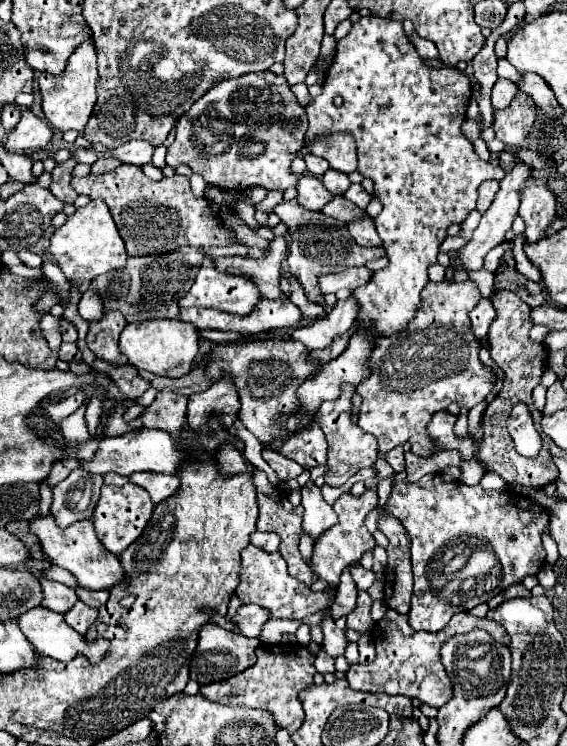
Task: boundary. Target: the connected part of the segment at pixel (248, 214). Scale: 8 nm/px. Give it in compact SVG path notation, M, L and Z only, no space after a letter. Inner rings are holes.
M236 202L236 204L232 204L232 208L234 208L234 210L238 210L238 216L242 216L242 218L248 222L248 226L250 226L250 228L254 228L254 230L256 230L256 228L260 228L260 224L258 224L258 222L256 222L256 218L254 218L254 212L256 212L256 210L254 210L250 204Z

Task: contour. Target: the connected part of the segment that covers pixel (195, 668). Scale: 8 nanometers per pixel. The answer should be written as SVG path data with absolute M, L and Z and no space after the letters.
M204 624L198 634L198 646L190 660L190 678L196 680L198 684L210 684L210 682L220 682L220 680L226 680L244 672L246 668L256 664L258 644L260 644L258 638L230 634L228 630L222 630L220 626Z

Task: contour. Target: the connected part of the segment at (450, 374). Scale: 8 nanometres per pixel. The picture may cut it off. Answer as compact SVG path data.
M472 280L468 282L428 282L426 288L422 290L422 302L420 308L416 310L418 314L414 320L400 332L390 334L390 336L376 336L374 338L374 348L368 358L370 366L370 376L364 378L358 386L356 392L362 396L362 408L360 408L360 418L358 426L372 434L378 440L378 450L384 454L392 450L394 446L404 446L406 442L412 446L412 452L422 458L430 458L436 452L440 452L438 444L428 436L428 422L438 410L446 410L452 402L464 408L474 408L480 404L494 388L494 374L482 366L478 352L480 352L480 340L474 336L468 312L478 304L480 292Z

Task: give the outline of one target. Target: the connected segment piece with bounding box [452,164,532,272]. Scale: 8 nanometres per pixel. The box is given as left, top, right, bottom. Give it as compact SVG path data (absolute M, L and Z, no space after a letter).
M516 164L510 172L506 172L506 176L500 180L500 190L492 202L492 206L484 212L478 228L474 230L472 238L468 244L464 244L460 250L458 250L458 256L452 260L452 270L464 270L464 272L472 272L472 270L480 270L482 264L484 264L484 256L498 244L502 244L506 232L512 228L512 222L514 222L514 216L518 212L518 206L520 206L520 190L524 188L524 182L528 180L530 176L530 166L526 164Z

